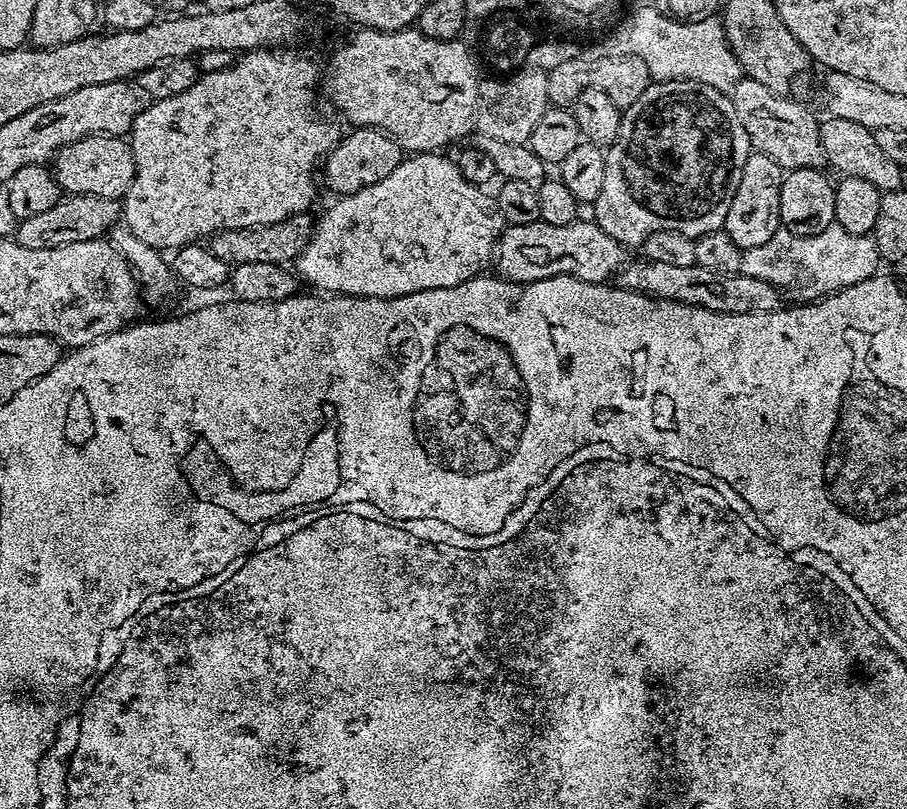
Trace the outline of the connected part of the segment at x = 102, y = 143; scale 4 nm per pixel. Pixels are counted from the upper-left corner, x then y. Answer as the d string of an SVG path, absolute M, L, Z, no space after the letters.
M83 136L54 157L54 179L61 193L120 200L134 178L132 150L127 139L119 136Z

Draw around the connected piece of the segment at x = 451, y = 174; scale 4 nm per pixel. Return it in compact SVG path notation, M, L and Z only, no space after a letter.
M412 154L407 158L401 159L400 165L396 167L394 170L390 170L390 174L386 174L386 178L382 178L382 182L374 182L374 186L370 186L369 188L363 188L358 192L353 192L350 196L340 196L337 199L337 204L332 204L328 208L328 213L325 214L324 217L321 218L320 221L317 222L316 228L314 224L314 231L308 237L308 244L305 246L303 250L301 250L299 256L296 257L294 261L294 272L297 277L301 281L304 280L309 284L309 289L315 290L320 294L343 294L345 296L373 296L374 298L382 298L383 300L393 300L395 296L405 296L406 294L418 294L422 290L442 290L443 288L449 288L450 286L458 286L462 282L466 282L467 280L472 280L474 277L481 275L485 271L484 268L489 267L490 261L493 259L497 243L500 238L500 233L502 231L502 221L500 218L499 212L496 211L496 206L491 195L488 196L483 187L471 184L470 182L466 182L466 178L462 178L462 174L460 173L460 165L459 163L450 161L444 157L444 154Z

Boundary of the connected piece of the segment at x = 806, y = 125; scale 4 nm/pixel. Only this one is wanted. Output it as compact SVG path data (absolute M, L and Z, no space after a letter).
M741 78L736 87L731 89L734 114L742 122L742 130L750 138L753 149L766 158L774 158L778 166L785 170L794 168L819 168L826 164L824 143L820 137L821 121L804 104L796 100L787 100L787 95L772 92L757 80Z

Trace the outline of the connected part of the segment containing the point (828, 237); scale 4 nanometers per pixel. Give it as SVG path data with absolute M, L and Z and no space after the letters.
M781 227L780 231L766 242L766 246L754 246L744 252L742 258L741 273L750 278L760 278L762 282L768 282L770 286L777 288L792 302L815 302L823 300L826 296L832 296L842 288L849 288L858 282L868 280L877 271L878 253L871 236L851 236L846 230L827 228L822 234L814 236L796 236L790 230Z

